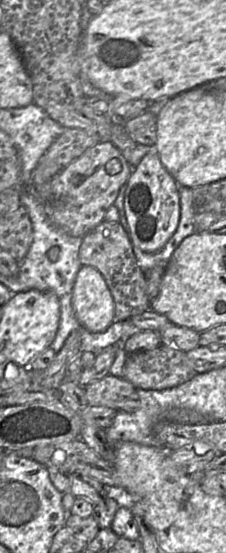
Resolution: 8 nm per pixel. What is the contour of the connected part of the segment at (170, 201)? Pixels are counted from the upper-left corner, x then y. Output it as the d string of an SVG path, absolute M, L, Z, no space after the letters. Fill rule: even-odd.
M151 150L133 167L125 184L124 213L132 245L145 252L160 250L176 231L180 220L180 186Z

